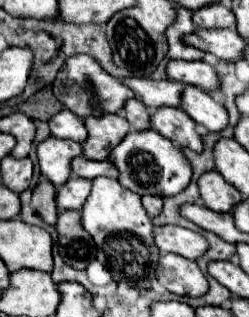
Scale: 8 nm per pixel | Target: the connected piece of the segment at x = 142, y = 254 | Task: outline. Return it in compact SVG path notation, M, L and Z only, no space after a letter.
M99 176L81 210L81 224L97 244L97 260L111 272L115 282L127 282L139 290L149 290L155 282L155 268L161 252L155 246L149 214L141 204L141 196L123 188L117 180Z

